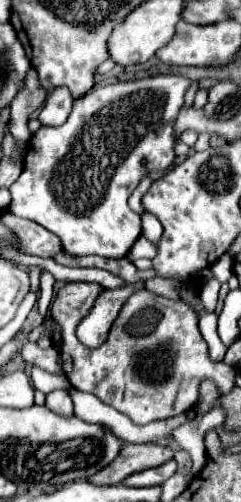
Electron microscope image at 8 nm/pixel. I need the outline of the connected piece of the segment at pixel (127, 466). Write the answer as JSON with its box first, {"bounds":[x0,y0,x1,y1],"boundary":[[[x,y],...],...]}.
{"bounds":[88,443,172,485],"boundary":[[[124,443],[116,461],[106,465],[106,469],[102,469],[100,473],[88,477],[88,481],[94,485],[118,485],[128,475],[150,467],[158,467],[168,459],[172,459],[172,449],[168,447],[156,443],[144,443],[144,445]]]}

